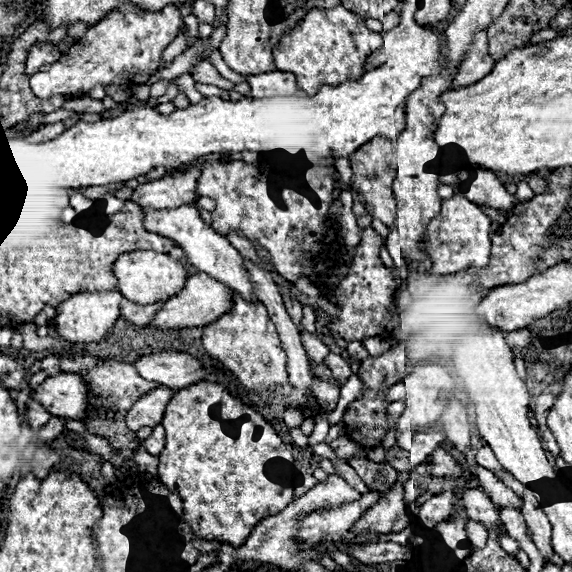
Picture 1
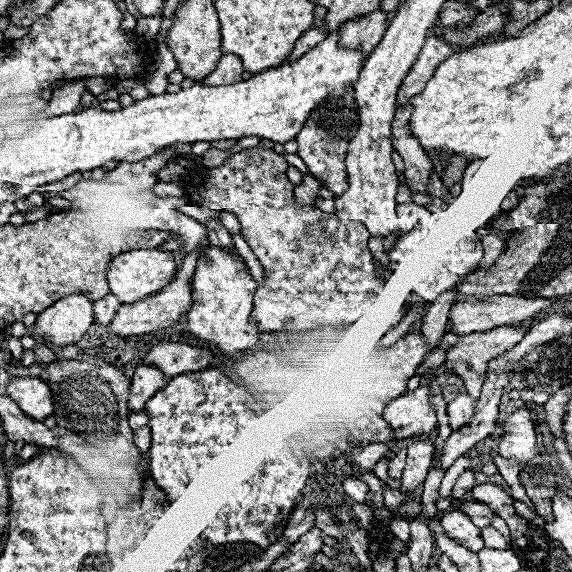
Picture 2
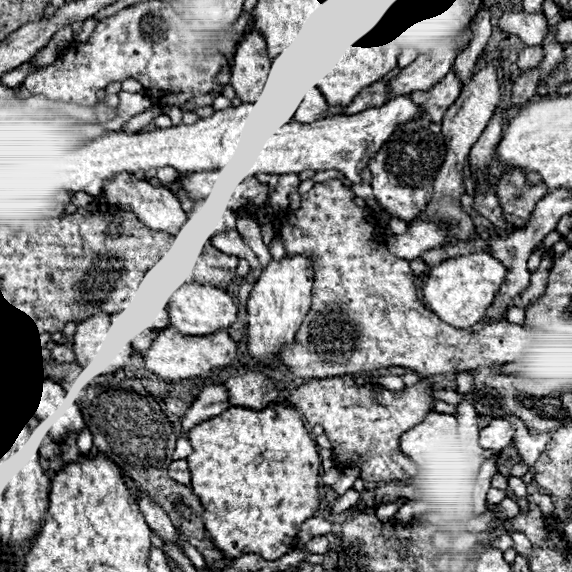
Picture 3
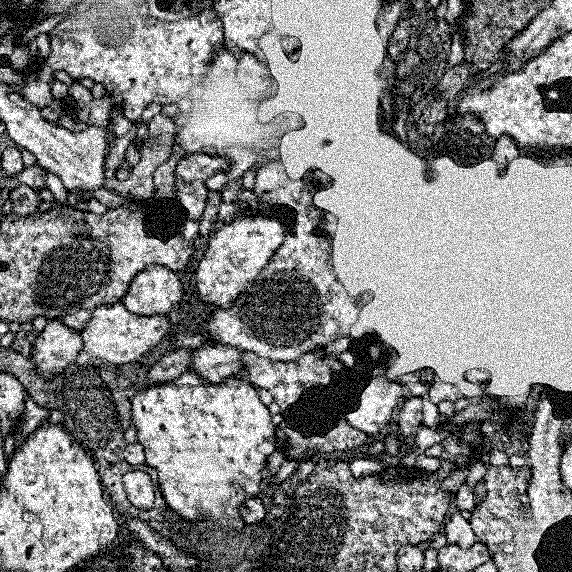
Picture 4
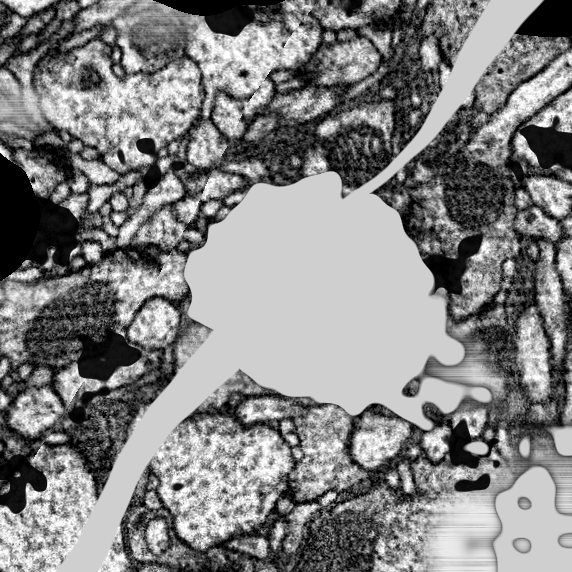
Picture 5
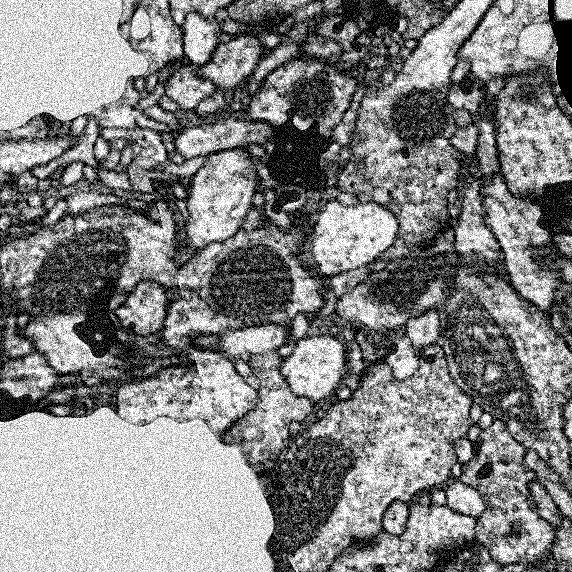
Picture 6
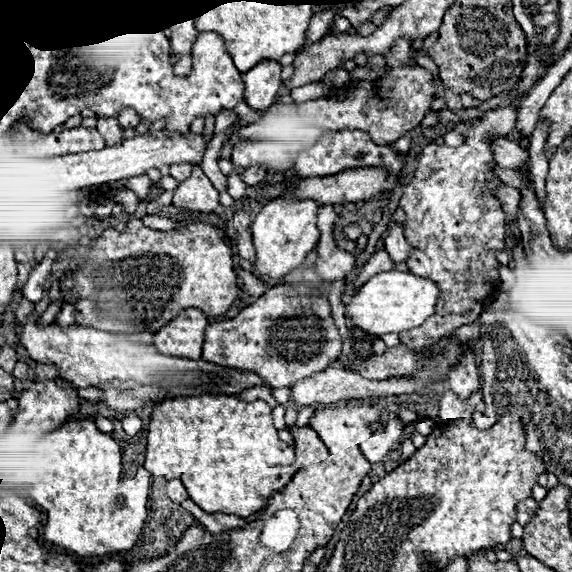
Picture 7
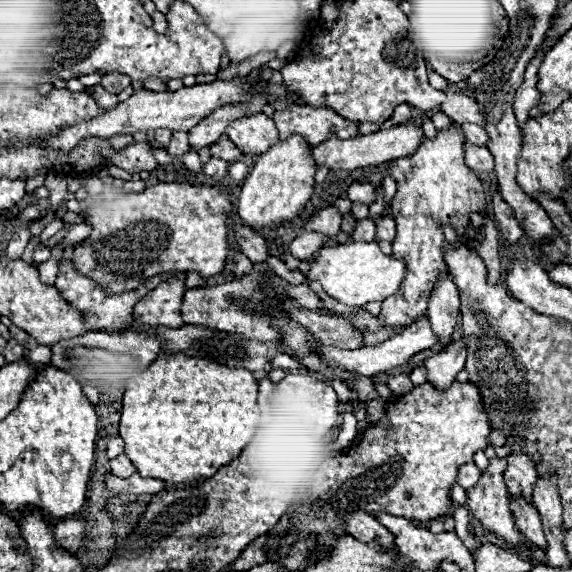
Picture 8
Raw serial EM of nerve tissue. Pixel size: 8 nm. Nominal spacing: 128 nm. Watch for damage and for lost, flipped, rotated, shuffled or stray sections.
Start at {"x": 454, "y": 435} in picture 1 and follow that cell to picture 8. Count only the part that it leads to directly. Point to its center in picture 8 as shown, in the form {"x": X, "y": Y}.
{"x": 443, "y": 309}

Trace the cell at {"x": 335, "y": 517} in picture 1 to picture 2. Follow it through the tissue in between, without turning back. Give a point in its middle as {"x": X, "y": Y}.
{"x": 300, "y": 558}

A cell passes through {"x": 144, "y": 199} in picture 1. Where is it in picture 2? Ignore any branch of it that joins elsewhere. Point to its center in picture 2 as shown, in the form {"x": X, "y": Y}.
{"x": 135, "y": 177}

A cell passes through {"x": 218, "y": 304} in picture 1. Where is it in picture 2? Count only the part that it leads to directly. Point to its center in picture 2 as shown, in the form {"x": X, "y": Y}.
{"x": 157, "y": 312}

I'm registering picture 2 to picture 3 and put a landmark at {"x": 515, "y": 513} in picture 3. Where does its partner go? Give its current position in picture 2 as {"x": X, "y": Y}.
{"x": 488, "y": 480}

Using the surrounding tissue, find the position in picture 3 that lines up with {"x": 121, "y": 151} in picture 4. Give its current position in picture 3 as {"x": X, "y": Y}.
{"x": 157, "y": 153}

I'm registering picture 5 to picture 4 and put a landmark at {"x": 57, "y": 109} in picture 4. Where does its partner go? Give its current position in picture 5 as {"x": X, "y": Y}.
{"x": 45, "y": 167}

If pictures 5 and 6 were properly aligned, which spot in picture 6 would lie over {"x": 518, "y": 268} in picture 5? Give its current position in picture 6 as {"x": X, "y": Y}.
{"x": 468, "y": 188}

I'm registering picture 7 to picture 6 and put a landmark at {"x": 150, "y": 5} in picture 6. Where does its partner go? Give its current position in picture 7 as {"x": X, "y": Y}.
{"x": 215, "y": 56}

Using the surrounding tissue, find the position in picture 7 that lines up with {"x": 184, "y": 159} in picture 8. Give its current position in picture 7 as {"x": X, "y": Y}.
{"x": 202, "y": 191}

